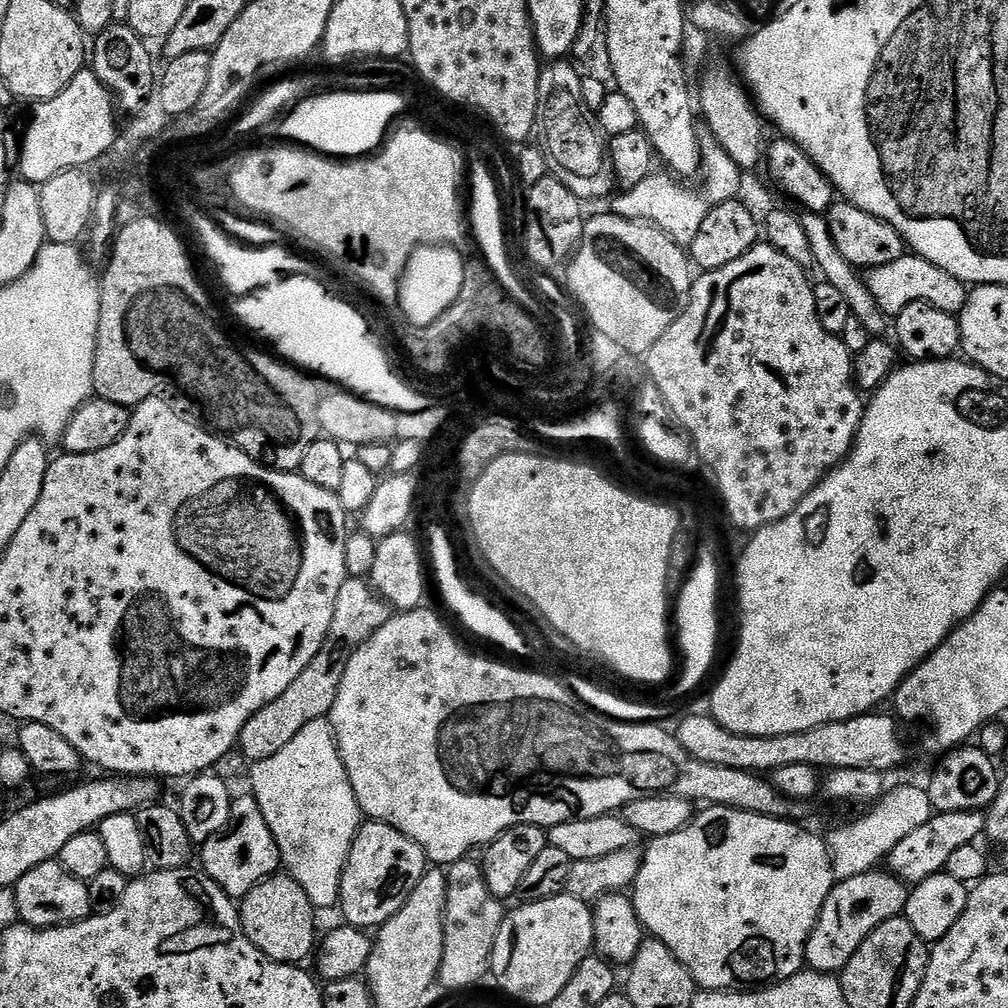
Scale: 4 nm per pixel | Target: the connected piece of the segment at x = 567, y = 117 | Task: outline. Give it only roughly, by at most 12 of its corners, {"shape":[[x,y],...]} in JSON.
{"shape":[[571,59],[541,67],[549,173],[580,201],[613,195],[605,137]]}

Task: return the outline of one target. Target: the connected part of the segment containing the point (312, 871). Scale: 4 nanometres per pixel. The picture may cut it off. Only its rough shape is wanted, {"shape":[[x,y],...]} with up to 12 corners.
{"shape":[[331,719],[251,765],[283,871],[335,909],[362,813]]}

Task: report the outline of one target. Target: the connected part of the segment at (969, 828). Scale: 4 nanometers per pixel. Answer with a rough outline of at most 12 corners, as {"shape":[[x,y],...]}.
{"shape":[[983,811],[936,812],[886,861],[905,885],[945,871],[985,835]]}

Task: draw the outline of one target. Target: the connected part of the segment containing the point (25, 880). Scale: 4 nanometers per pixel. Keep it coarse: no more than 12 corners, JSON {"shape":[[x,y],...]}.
{"shape":[[59,859],[14,885],[16,915],[32,928],[93,915],[87,883]]}

